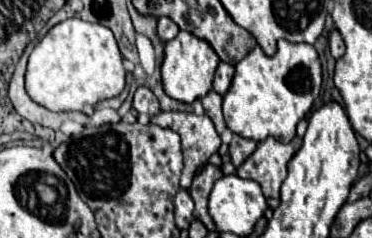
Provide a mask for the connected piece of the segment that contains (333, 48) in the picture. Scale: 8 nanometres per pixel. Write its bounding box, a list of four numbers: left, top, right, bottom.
[330,30,344,58]

